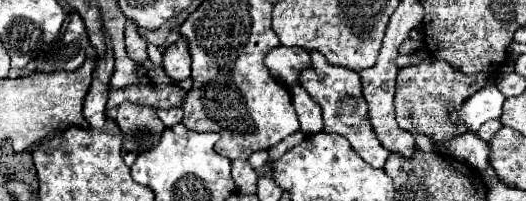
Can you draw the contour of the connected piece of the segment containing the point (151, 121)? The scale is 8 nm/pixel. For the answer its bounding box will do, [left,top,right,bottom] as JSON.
[115,103,165,155]

